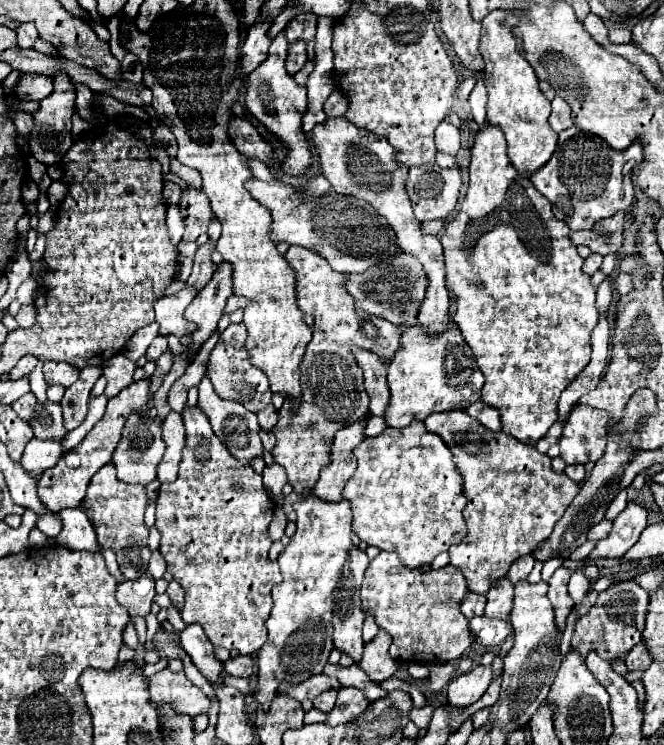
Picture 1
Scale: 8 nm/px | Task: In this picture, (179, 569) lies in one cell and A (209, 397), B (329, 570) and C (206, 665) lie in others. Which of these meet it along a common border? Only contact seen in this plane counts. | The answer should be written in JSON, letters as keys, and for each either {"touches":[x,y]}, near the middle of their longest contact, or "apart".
{"A":{"touches":[218,438]},"B":{"touches":[272,605]},"C":{"touches":[204,631]}}

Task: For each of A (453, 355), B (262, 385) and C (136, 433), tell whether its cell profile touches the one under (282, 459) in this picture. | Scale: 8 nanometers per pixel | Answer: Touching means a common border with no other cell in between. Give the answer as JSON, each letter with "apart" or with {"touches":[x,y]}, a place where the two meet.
{"A":{"touches":[398,346]},"B":{"touches":[276,422]},"C":"apart"}

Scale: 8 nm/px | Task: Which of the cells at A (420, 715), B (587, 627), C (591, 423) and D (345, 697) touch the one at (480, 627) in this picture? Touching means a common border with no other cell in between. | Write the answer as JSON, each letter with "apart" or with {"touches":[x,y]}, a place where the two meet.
{"A":"apart","B":"apart","C":"apart","D":"apart"}

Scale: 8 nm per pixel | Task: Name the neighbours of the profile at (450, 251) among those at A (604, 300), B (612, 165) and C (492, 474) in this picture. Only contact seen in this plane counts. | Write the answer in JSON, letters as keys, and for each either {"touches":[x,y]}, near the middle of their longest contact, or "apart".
{"A":{"touches":[596,302]},"B":{"touches":[549,202]},"C":{"touches":[517,438]}}

